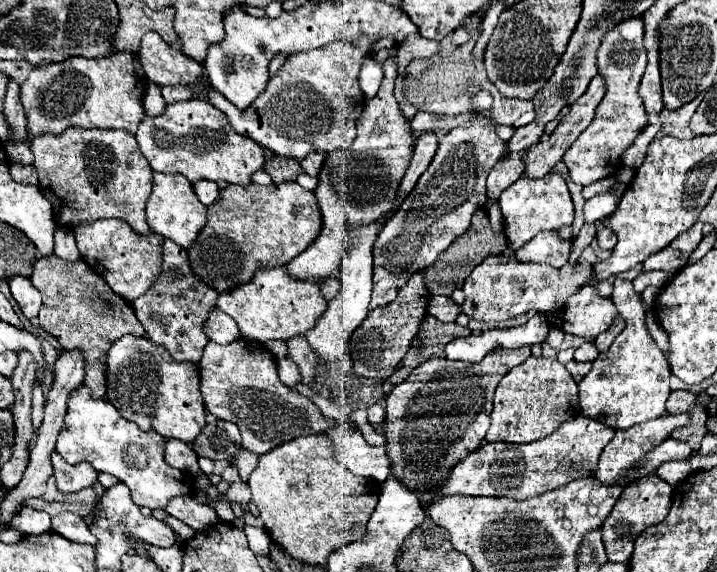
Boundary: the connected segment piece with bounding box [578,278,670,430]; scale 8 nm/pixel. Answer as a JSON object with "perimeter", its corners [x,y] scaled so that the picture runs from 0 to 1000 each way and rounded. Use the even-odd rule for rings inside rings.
{"perimeter":[[[859,486],[854,528],[862,549],[873,559],[873,573],[859,587],[854,605],[831,626],[826,647],[806,671],[806,706],[817,731],[834,734],[859,752],[870,752],[929,724],[926,706],[934,689],[934,640],[901,577],[895,521],[884,510],[881,493]]]}

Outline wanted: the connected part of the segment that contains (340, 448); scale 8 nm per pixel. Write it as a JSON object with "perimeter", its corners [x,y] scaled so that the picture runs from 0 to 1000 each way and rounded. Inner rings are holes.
{"perimeter":[[[466,748],[457,755],[457,766],[466,776],[469,804],[491,829],[510,832],[527,846],[538,843],[544,829],[544,804],[536,783],[516,780],[502,752]]]}

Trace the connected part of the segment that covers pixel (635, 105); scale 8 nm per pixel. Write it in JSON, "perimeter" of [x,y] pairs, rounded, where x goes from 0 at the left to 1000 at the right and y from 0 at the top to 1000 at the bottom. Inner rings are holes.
{"perimeter":[[[895,28],[873,31],[856,52],[851,52],[831,91],[834,98],[834,129],[845,136],[845,168],[831,189],[831,203],[823,220],[806,238],[806,245],[789,262],[787,283],[795,297],[795,311],[820,325],[823,315],[840,315],[856,308],[868,297],[868,269],[890,234],[904,220],[898,178],[890,164],[890,147],[901,119],[901,84],[898,84],[898,42]]]}

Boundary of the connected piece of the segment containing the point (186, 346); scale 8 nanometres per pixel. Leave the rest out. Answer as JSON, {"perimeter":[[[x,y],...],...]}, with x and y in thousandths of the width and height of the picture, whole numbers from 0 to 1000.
{"perimeter":[[[229,420],[229,448],[223,465],[223,483],[212,497],[212,503],[184,528],[190,556],[204,577],[204,587],[234,612],[234,619],[245,633],[268,633],[276,636],[282,626],[285,605],[290,601],[290,587],[285,584],[285,563],[290,549],[301,535],[304,510],[287,500],[276,483],[268,479],[262,441],[248,434],[240,420]]]}

